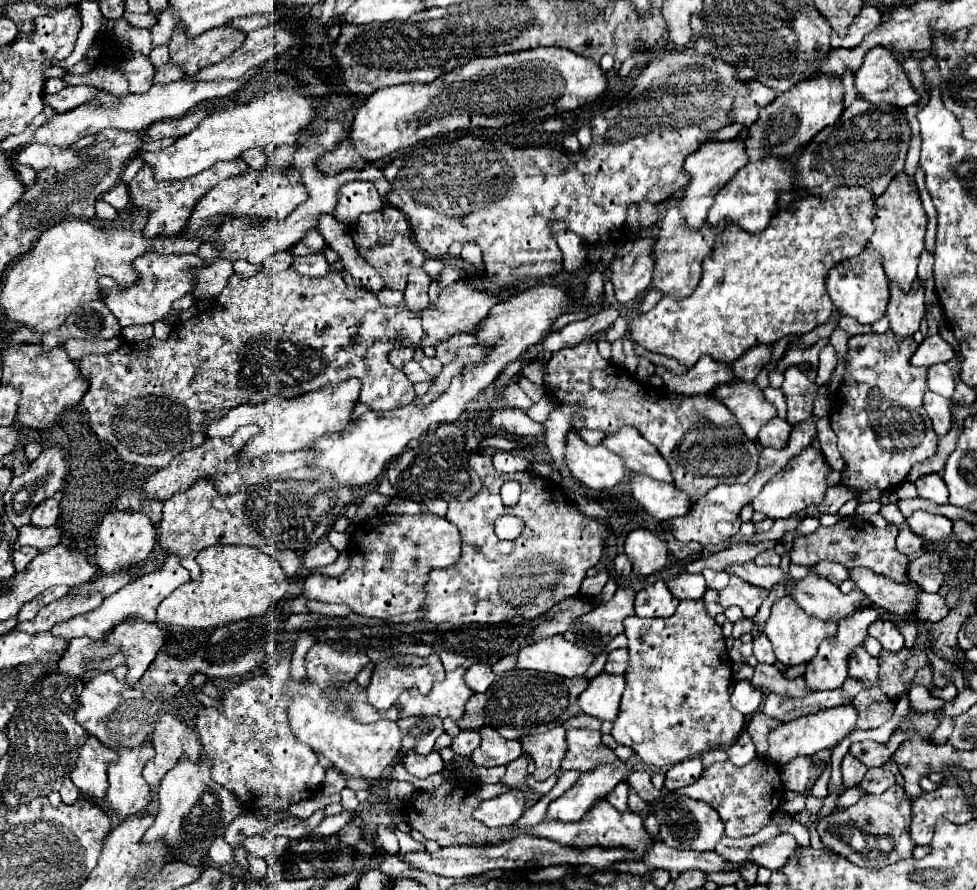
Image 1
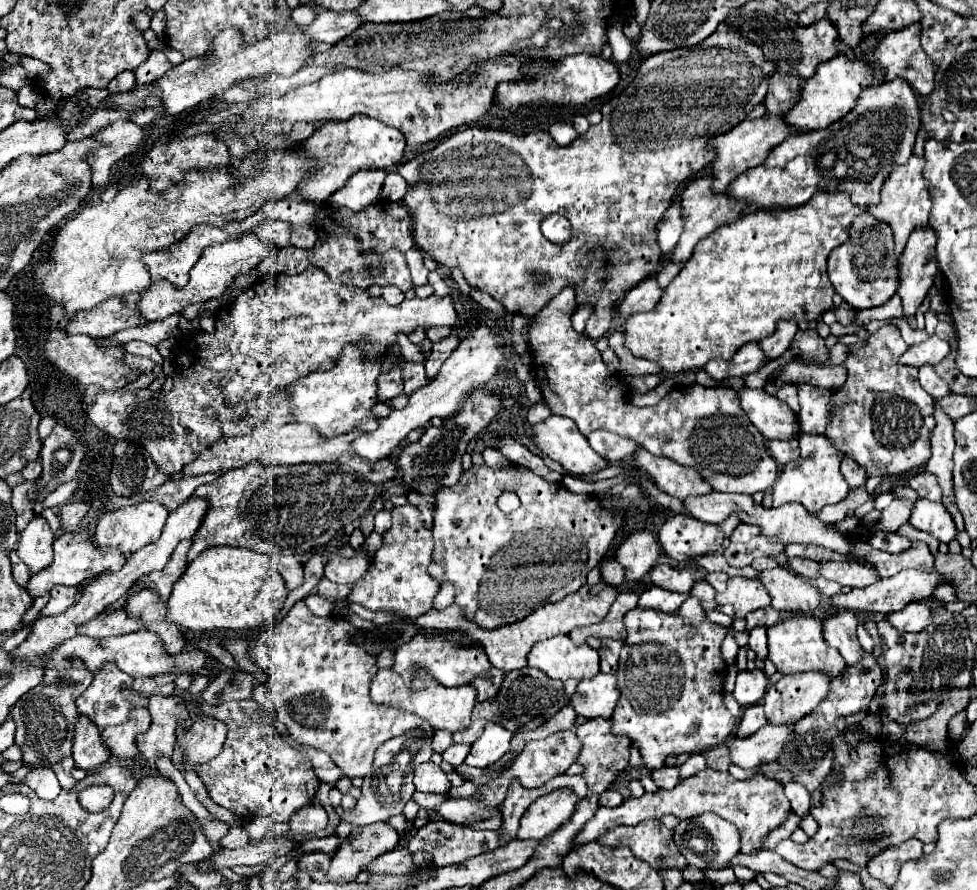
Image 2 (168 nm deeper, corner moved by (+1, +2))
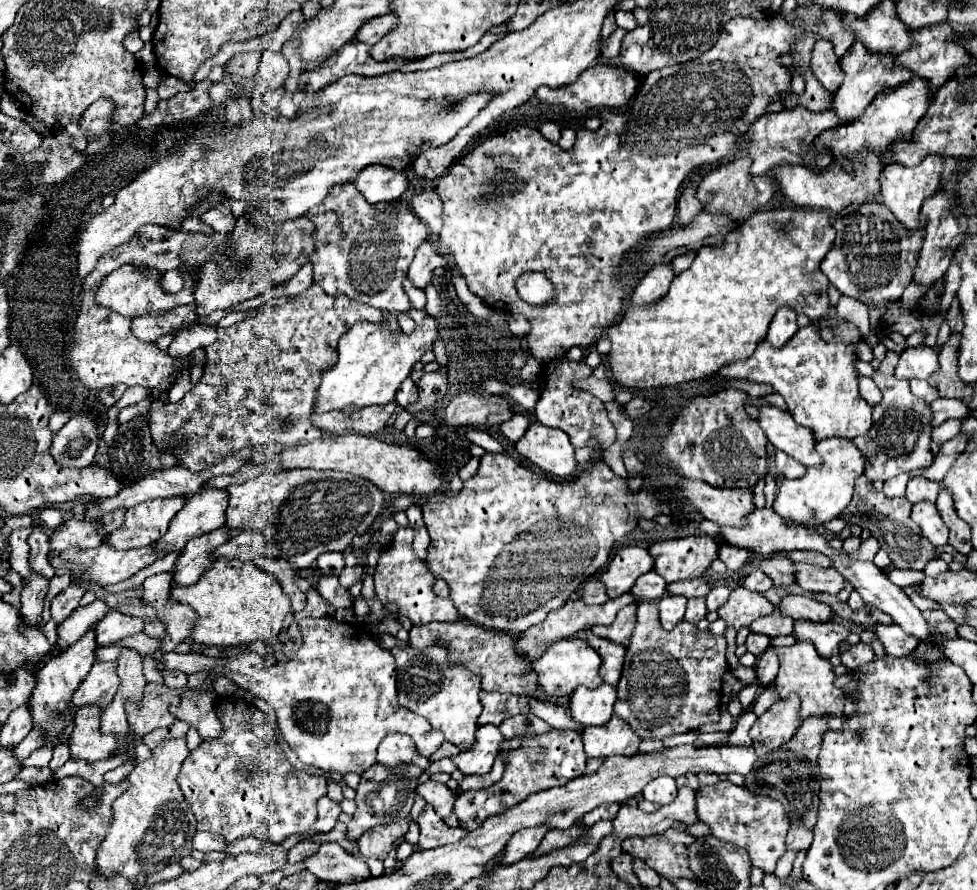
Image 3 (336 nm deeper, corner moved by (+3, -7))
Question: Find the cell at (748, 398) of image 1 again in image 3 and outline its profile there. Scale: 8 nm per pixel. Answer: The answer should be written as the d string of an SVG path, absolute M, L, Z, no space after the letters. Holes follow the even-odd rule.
M766 404L760 408L758 422L766 432L768 440L774 444L774 448L796 458L800 464L818 468L824 462L814 448L816 446L814 430L796 424L788 412Z

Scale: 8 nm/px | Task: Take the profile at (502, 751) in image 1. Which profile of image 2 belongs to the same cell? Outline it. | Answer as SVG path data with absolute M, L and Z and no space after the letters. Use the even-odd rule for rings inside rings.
M486 723L484 733L472 743L472 749L466 757L466 765L470 767L490 767L500 757L510 751L512 733L504 729L500 723Z

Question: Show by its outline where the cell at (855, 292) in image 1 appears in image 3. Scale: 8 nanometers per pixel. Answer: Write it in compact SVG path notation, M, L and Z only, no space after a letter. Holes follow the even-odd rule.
M868 200L854 212L834 222L836 240L824 256L820 268L844 296L862 300L868 306L886 306L900 300L904 288L912 282L922 248L922 230L904 228L894 214L876 200Z

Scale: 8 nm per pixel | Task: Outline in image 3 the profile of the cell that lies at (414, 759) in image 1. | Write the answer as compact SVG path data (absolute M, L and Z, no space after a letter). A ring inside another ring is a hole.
M428 780L426 784L418 786L416 792L422 794L424 800L426 800L428 804L434 806L436 814L438 814L442 820L446 820L446 818L454 812L456 792L450 790L446 784L440 784L440 782L432 782L432 780Z

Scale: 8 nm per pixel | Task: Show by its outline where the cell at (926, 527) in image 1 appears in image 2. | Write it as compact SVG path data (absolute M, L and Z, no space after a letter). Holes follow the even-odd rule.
M918 499L916 507L910 515L910 523L920 531L930 533L934 539L938 539L942 543L950 543L956 537L954 521L942 503Z

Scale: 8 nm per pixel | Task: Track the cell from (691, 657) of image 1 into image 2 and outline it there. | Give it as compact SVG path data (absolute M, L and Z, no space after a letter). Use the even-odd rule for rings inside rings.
M688 597L676 613L650 613L650 609L636 607L624 617L628 637L624 641L626 651L620 653L618 667L618 687L620 701L612 713L612 733L628 737L644 759L648 771L656 771L666 763L666 757L680 753L702 753L710 747L722 745L736 731L736 719L724 707L724 677L726 663L720 655L720 645L726 637L726 627L714 625L706 619L696 597Z

